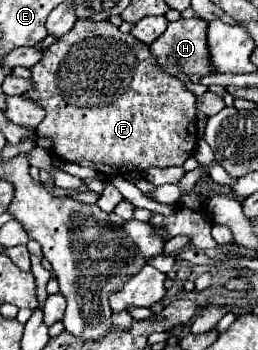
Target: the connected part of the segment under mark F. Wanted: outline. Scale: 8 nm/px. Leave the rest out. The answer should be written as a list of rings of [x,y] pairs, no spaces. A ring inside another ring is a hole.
[[[80,18],[74,28],[64,34],[58,42],[54,42],[42,56],[42,60],[32,66],[32,80],[34,80],[34,90],[26,92],[24,96],[38,102],[40,106],[44,106],[46,110],[46,118],[38,124],[38,134],[42,136],[50,136],[54,140],[52,146],[52,154],[58,156],[60,160],[68,160],[80,166],[90,166],[94,168],[98,174],[102,176],[126,176],[130,172],[146,172],[150,166],[158,166],[158,168],[166,168],[166,166],[182,166],[196,150],[198,146],[198,130],[196,130],[196,96],[192,92],[188,92],[184,88],[184,84],[170,76],[170,74],[162,74],[162,70],[158,70],[158,62],[154,62],[152,54],[150,54],[150,46],[144,42],[138,42],[132,34],[122,34],[116,26],[112,26],[108,20],[106,22],[94,22],[94,20],[86,20]]]

